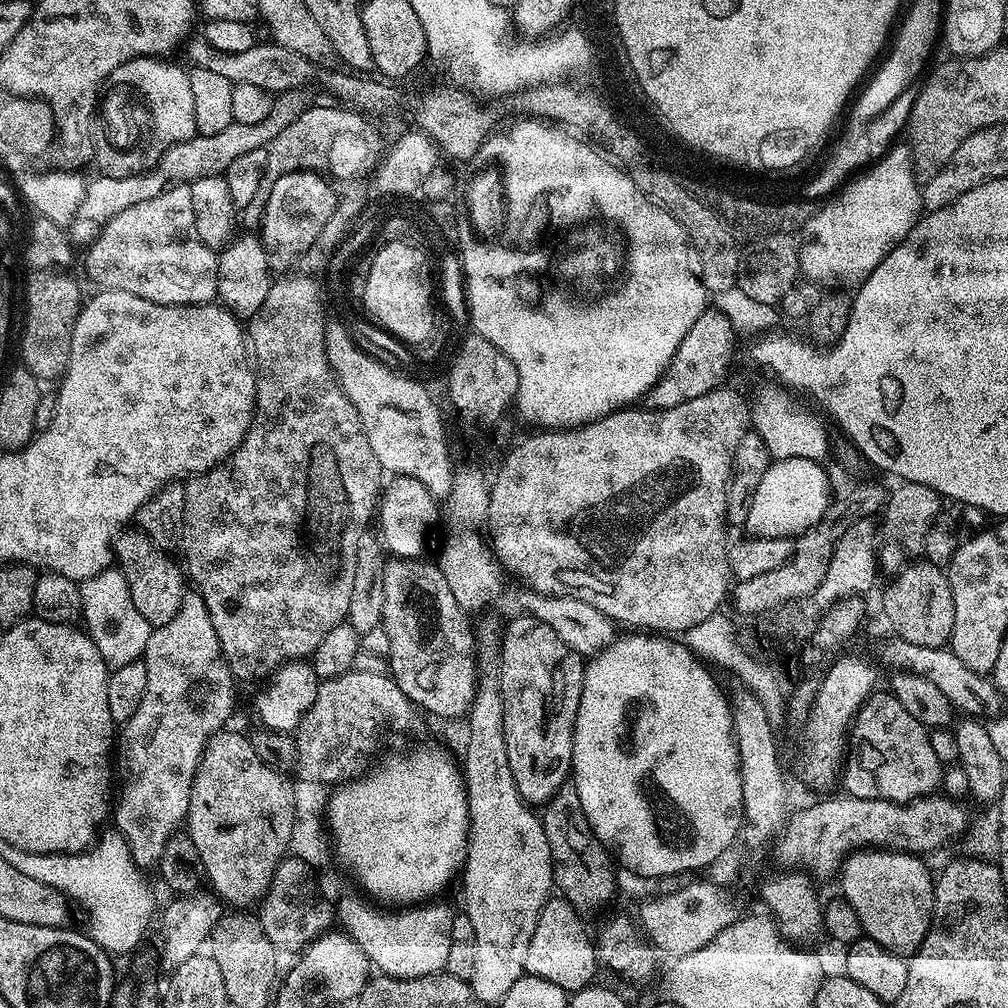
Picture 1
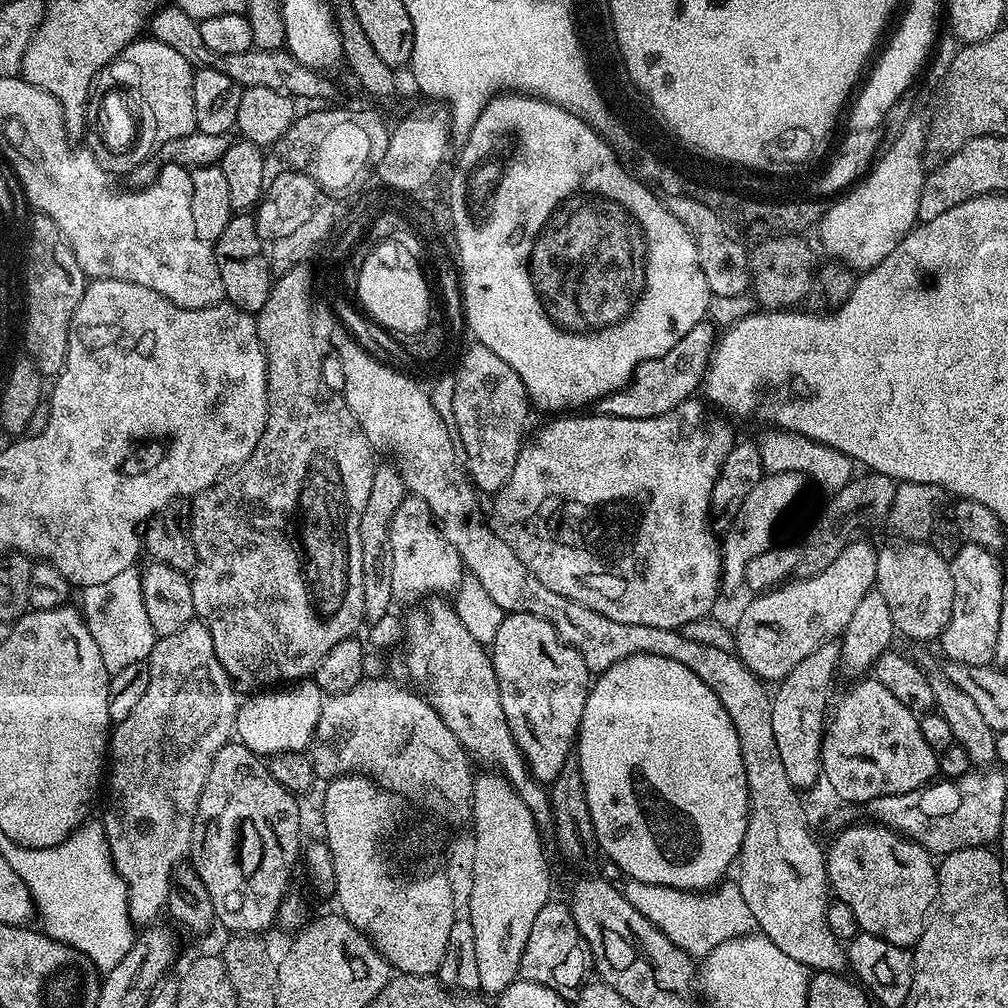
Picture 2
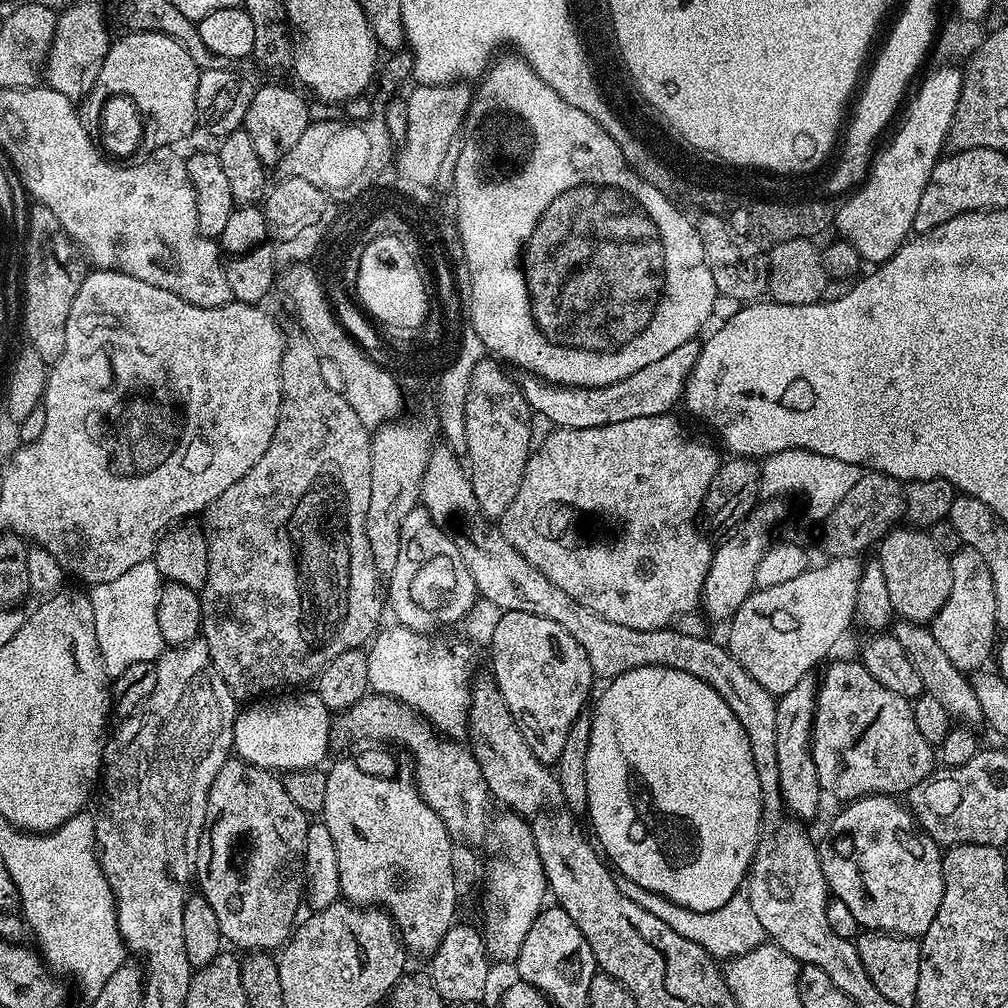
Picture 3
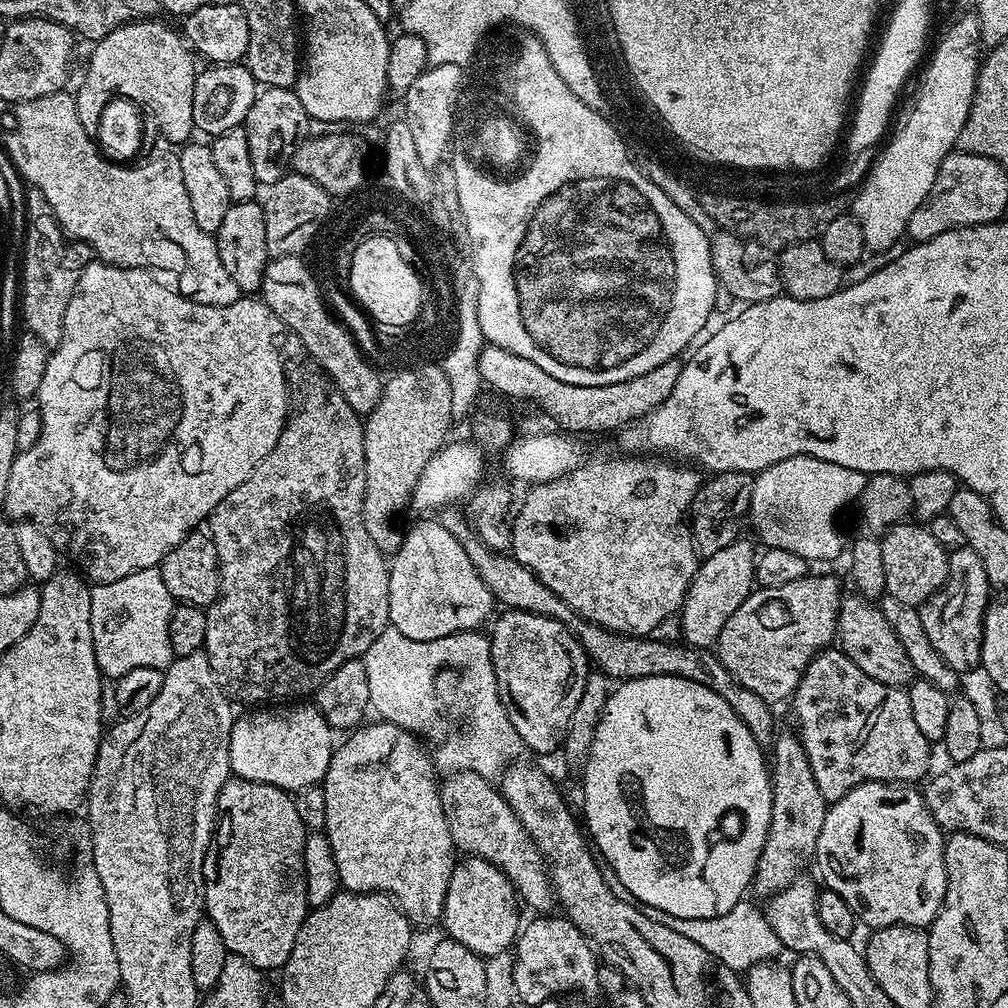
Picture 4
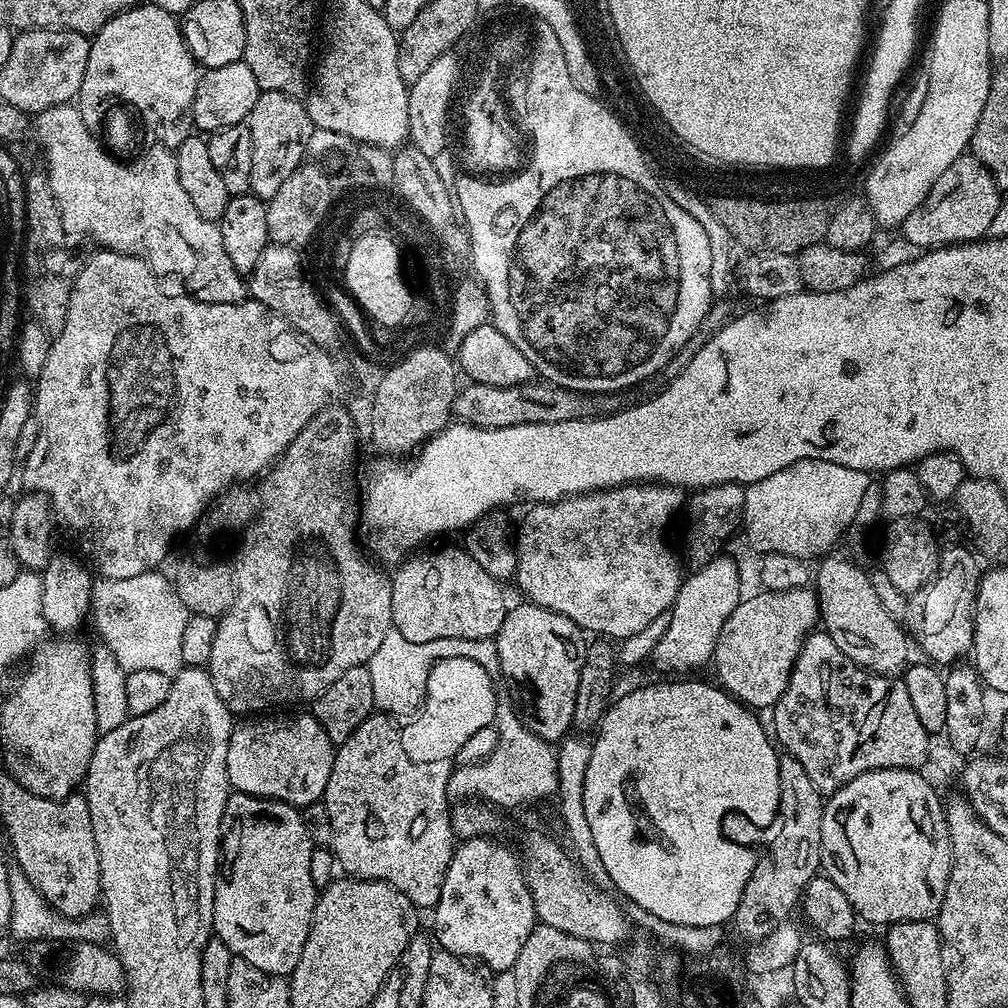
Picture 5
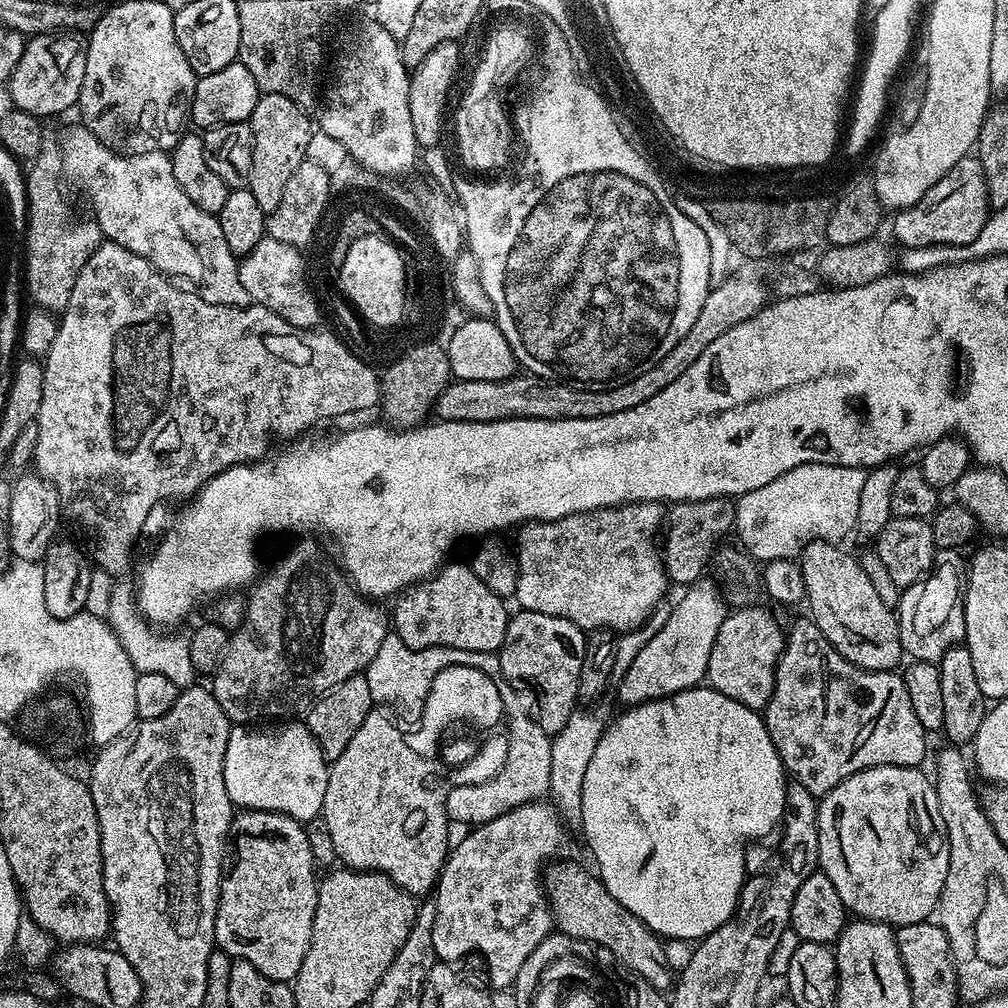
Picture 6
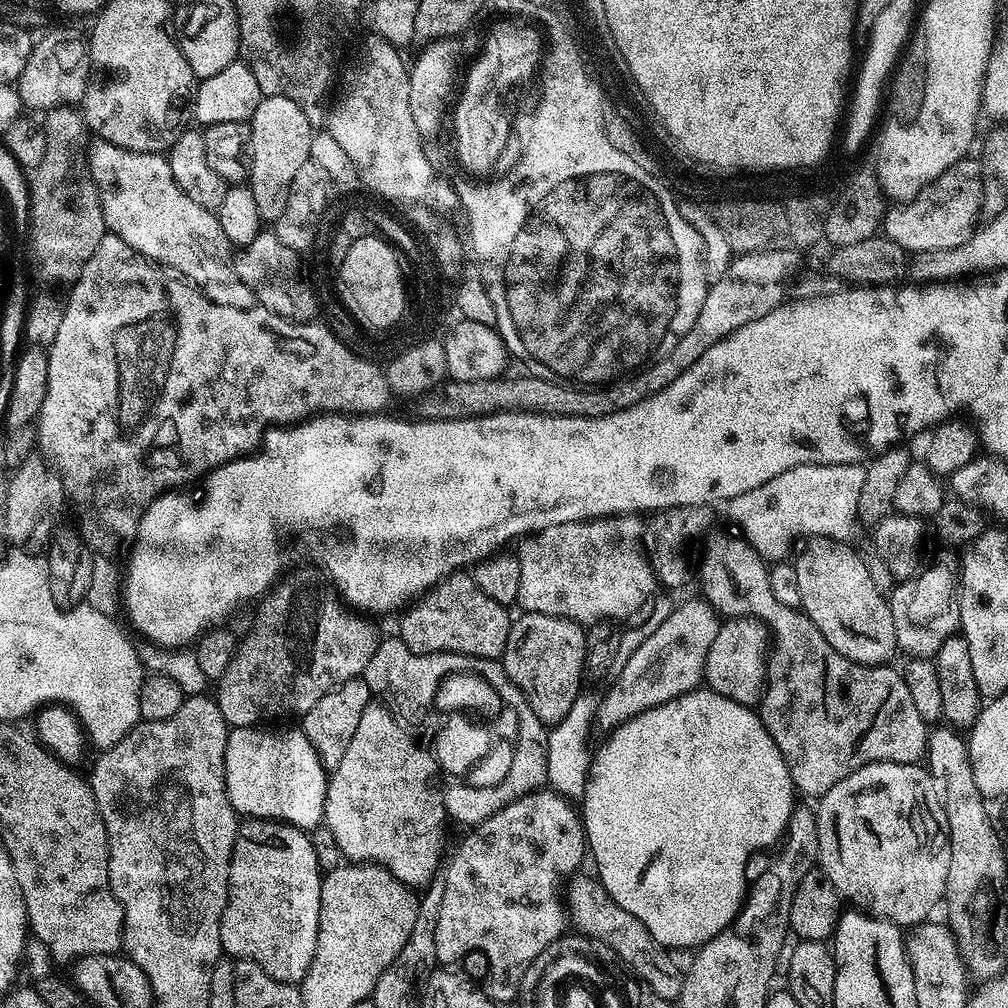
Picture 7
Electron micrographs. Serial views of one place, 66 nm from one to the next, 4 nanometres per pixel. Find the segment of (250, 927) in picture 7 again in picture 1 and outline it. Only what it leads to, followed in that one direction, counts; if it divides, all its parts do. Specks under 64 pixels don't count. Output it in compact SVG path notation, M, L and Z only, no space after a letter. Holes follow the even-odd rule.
M228 731L217 732L200 759L190 790L186 836L197 848L203 875L208 884L212 883L211 891L227 907L228 904L232 907L229 909L248 910L252 903L264 899L276 867L289 855L291 830L296 823L293 781L264 764L256 752L257 745L248 741L242 733Z

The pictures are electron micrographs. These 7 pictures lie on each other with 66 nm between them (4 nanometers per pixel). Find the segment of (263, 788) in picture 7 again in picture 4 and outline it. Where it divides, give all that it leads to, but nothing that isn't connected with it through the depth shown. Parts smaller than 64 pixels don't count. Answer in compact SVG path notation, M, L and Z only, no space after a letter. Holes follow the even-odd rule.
M292 702L287 706L264 706L245 712L248 712L245 716L237 715L232 721L232 776L282 788L289 794L296 794L323 781L332 757L334 729L328 725L315 703Z

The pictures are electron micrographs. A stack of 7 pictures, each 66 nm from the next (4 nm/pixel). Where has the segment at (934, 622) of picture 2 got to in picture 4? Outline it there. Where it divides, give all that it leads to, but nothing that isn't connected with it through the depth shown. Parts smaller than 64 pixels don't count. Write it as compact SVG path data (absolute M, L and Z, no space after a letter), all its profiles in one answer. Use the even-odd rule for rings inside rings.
M910 520L891 525L881 537L885 593L912 607L919 607L939 592L948 580L948 553L928 528Z

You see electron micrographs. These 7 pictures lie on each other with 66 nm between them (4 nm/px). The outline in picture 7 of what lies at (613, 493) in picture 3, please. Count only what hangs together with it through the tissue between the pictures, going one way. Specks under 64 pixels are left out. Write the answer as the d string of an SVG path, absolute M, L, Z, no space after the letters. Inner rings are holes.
M633 514L580 520L523 537L518 549L522 566L519 607L524 612L561 616L581 626L599 620L621 622L634 615L653 599L658 588L644 555L643 534L641 517Z

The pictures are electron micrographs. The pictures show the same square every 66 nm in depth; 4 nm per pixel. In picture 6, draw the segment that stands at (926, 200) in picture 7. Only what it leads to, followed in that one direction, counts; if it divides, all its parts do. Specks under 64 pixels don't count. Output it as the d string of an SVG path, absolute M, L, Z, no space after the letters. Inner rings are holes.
M975 155L964 156L922 194L914 206L899 209L892 220L892 232L898 245L930 247L931 244L966 244L978 237L990 215L986 178Z

